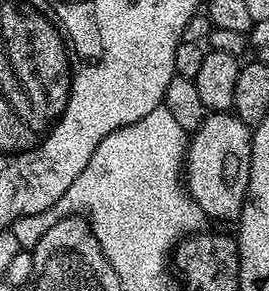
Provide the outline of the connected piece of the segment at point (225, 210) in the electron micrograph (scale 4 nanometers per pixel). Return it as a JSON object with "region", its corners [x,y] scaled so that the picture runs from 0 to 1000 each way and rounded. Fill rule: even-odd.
{"region":[[[781,388],[703,467],[684,550],[691,653],[784,756],[881,756],[929,632],[929,481],[937,450],[866,388]]]}

